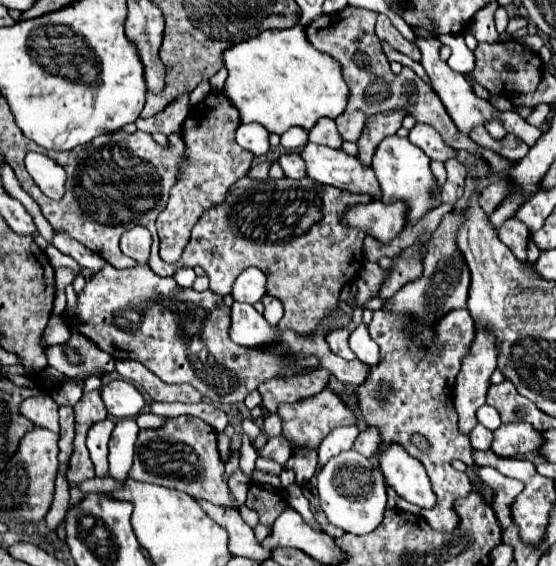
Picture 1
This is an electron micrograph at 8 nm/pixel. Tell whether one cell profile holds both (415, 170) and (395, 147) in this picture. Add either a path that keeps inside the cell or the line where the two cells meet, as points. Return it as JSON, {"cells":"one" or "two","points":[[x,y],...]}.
{"cells":"one","points":[[405,159]]}

